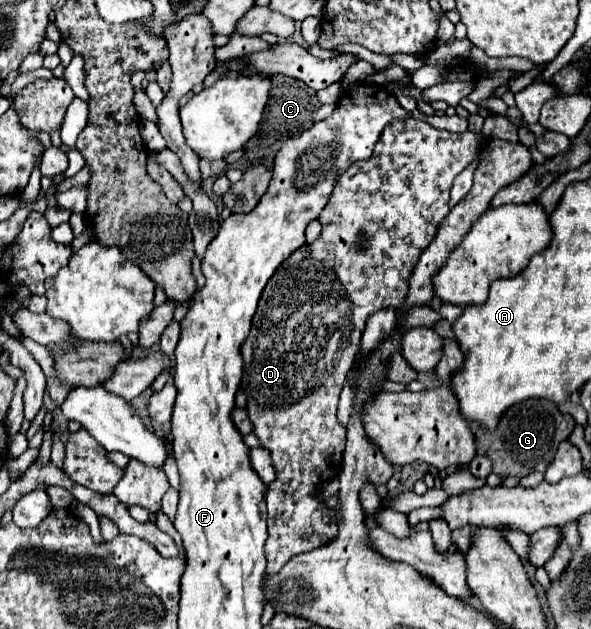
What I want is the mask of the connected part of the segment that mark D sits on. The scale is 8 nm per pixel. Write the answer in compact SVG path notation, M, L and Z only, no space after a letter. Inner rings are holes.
M407 118L407 120L393 120L391 124L385 126L385 130L381 132L379 142L375 144L375 150L371 154L369 160L363 162L353 162L349 166L349 170L337 180L335 190L331 194L331 200L327 202L327 206L323 208L323 216L319 216L319 222L323 226L319 238L311 244L305 244L305 248L299 248L297 252L293 252L283 264L281 268L271 276L269 284L263 288L257 312L253 316L253 324L251 324L251 332L245 340L245 344L241 346L241 356L243 356L243 380L241 380L241 388L247 396L247 414L249 420L253 424L253 434L259 438L261 448L269 450L271 460L273 460L273 468L277 472L277 480L271 482L267 486L265 492L265 502L267 502L267 530L269 530L269 538L265 544L265 554L267 554L267 576L277 574L285 562L289 562L293 556L301 554L301 552L309 552L313 548L319 548L321 544L329 544L329 540L333 540L333 536L337 536L337 524L333 524L333 512L327 508L325 502L317 500L317 488L321 488L321 484L325 484L325 480L333 480L333 476L339 476L341 472L341 460L343 460L343 450L345 450L345 426L337 420L337 404L339 404L339 394L343 390L345 378L351 372L355 358L359 354L359 342L361 342L361 334L365 330L365 322L367 318L383 308L395 308L399 310L399 306L403 304L405 296L407 296L407 288L409 288L409 276L413 266L417 264L419 256L423 254L423 250L433 242L439 224L443 222L443 218L449 214L449 190L453 186L455 176L467 168L467 164L473 162L477 148L481 146L483 134L473 134L473 132L461 132L461 134L453 134L453 132L445 132L445 130L437 130L431 124L423 122L423 120L415 120L415 118ZM339 282L343 284L345 292L349 298L339 298Z

